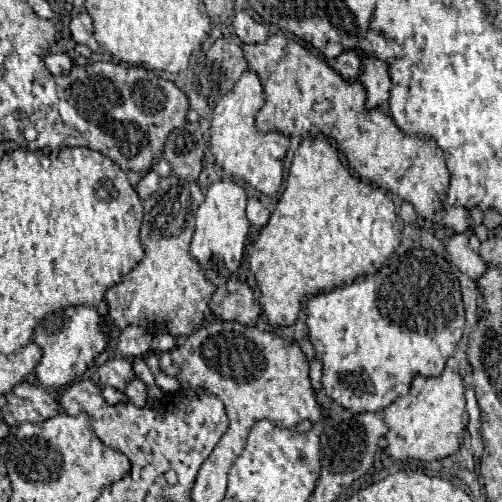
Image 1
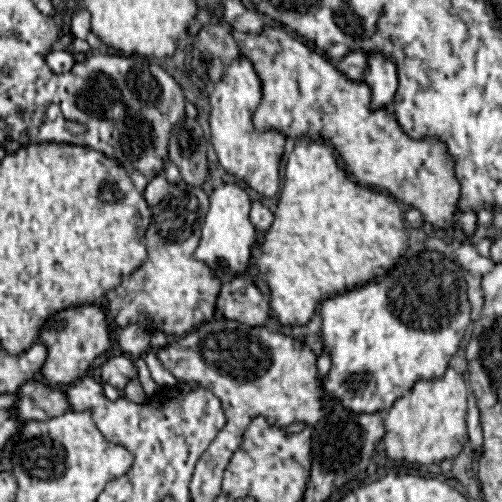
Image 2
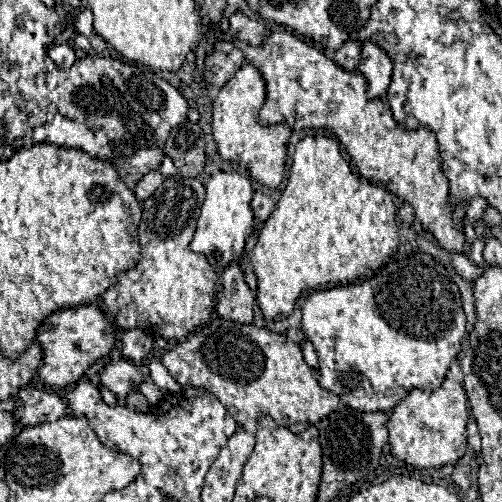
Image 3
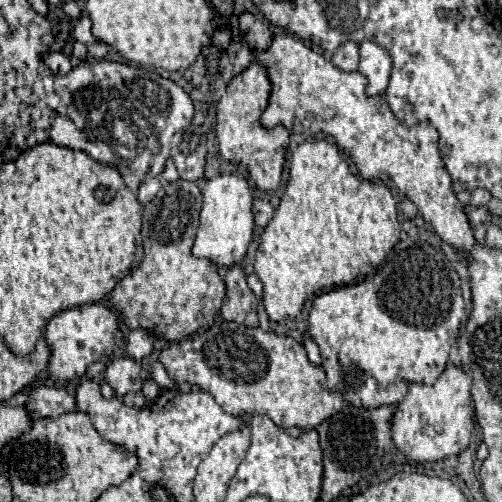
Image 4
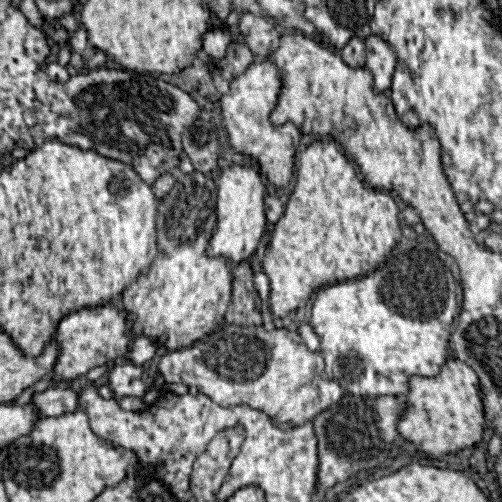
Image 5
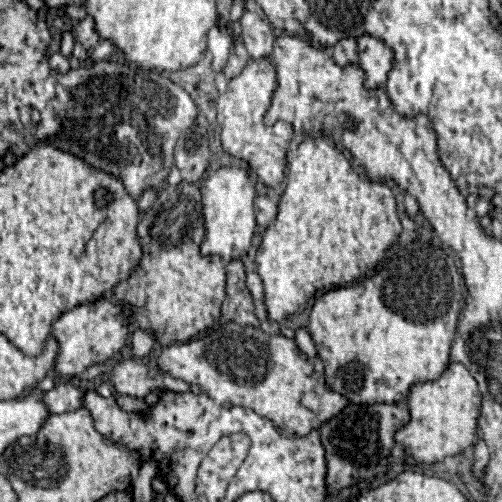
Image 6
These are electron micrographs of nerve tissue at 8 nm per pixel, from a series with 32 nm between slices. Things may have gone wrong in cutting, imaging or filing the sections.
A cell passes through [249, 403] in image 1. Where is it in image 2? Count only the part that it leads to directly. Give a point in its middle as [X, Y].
[259, 374]

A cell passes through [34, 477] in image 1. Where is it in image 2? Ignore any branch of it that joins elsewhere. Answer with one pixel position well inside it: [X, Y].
[64, 463]

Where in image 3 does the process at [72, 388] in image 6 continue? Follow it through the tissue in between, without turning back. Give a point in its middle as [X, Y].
[36, 405]

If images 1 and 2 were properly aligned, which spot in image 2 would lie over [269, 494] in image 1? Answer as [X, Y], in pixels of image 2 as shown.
[261, 491]

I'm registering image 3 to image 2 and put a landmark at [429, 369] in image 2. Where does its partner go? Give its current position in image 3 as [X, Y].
[425, 378]

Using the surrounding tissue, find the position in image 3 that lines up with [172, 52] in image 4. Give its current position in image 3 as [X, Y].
[164, 52]

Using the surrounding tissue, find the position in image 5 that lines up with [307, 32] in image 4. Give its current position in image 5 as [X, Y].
[317, 30]

